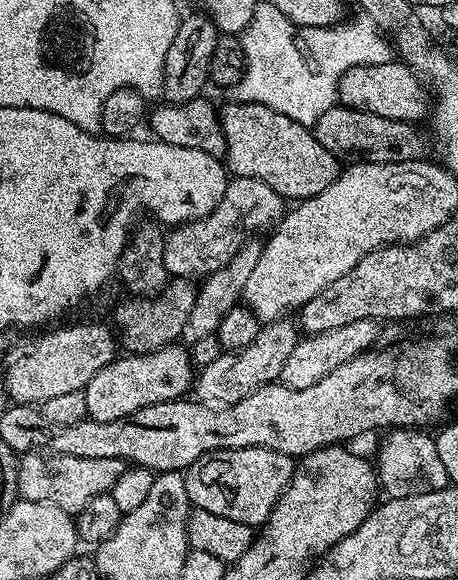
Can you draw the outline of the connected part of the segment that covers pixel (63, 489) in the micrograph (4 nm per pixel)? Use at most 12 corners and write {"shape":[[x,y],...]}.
{"shape":[[24,453],[18,496],[77,515],[109,493],[120,459]]}

